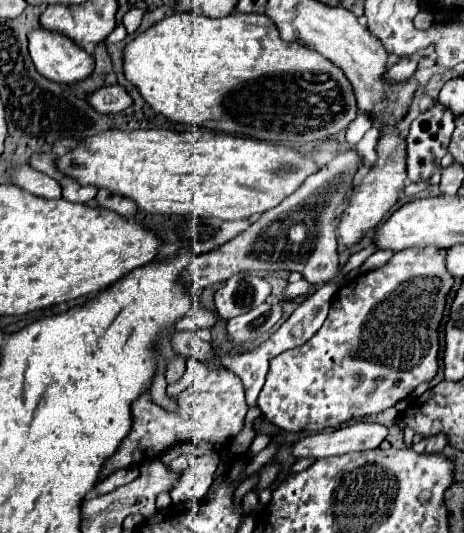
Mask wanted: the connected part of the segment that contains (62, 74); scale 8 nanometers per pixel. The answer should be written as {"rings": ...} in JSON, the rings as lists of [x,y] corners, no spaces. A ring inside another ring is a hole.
{"rings":[[[36,27],[28,33],[30,57],[40,75],[56,83],[74,83],[88,77],[94,59],[62,33]]]}

